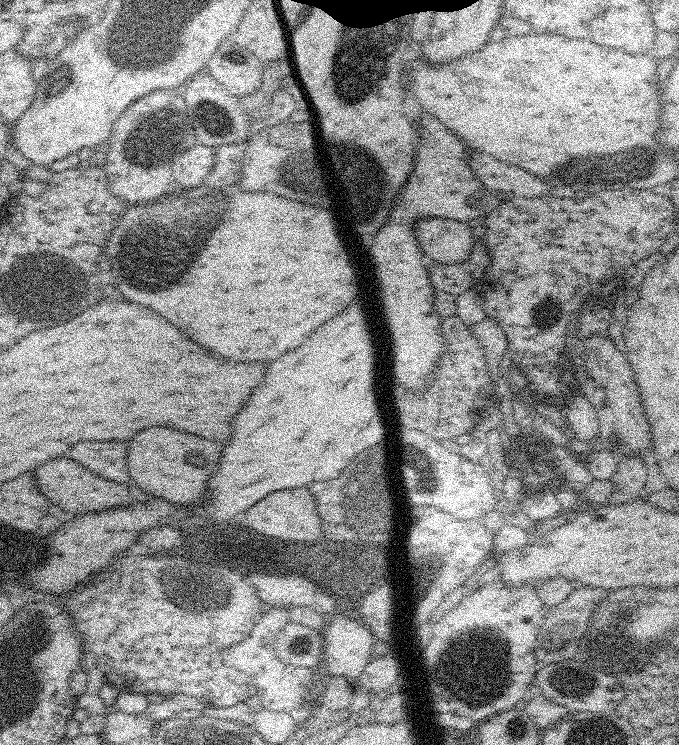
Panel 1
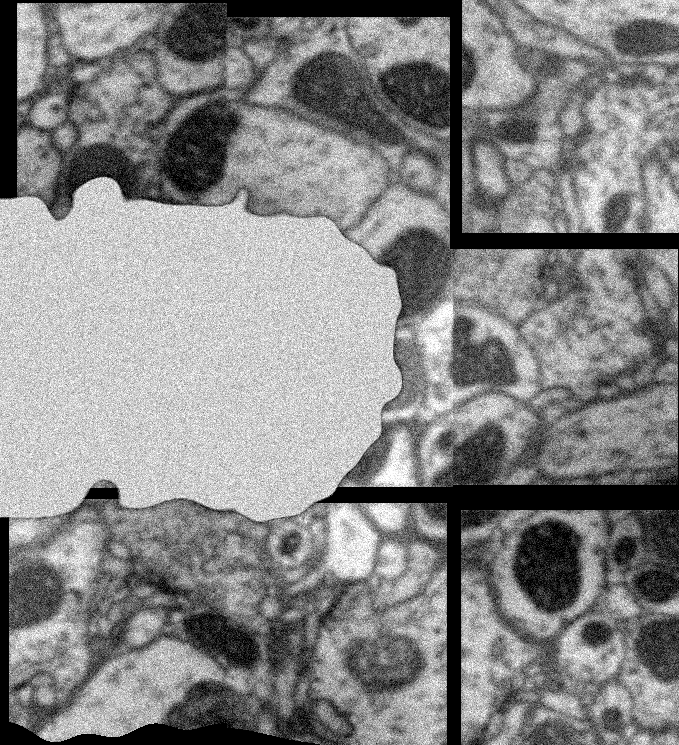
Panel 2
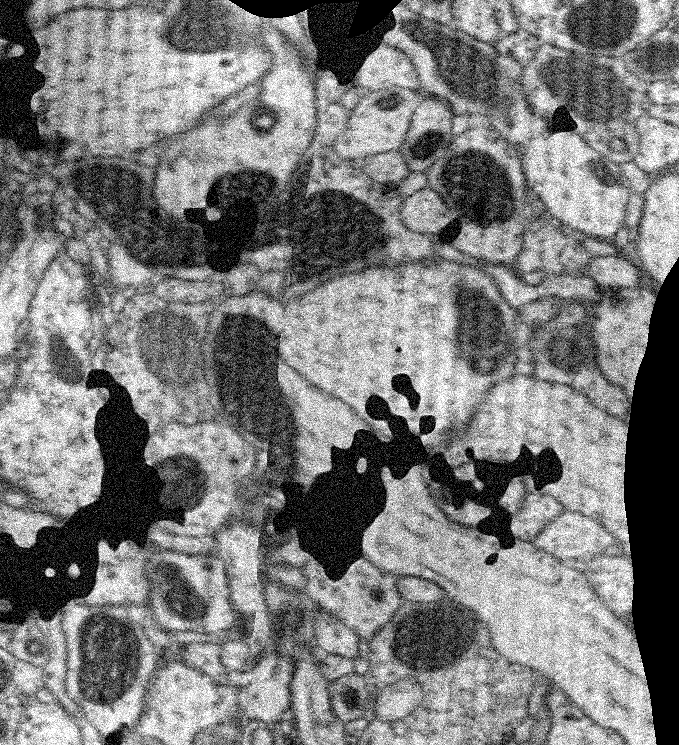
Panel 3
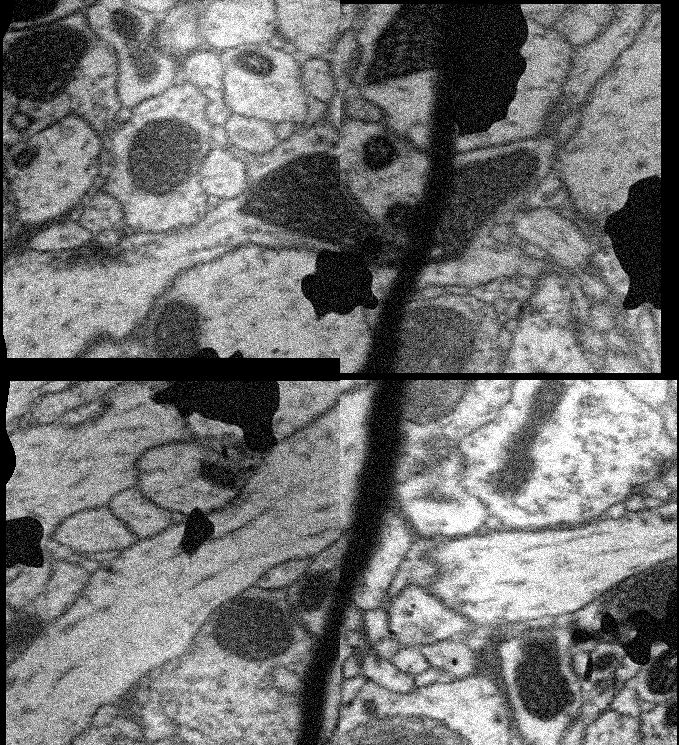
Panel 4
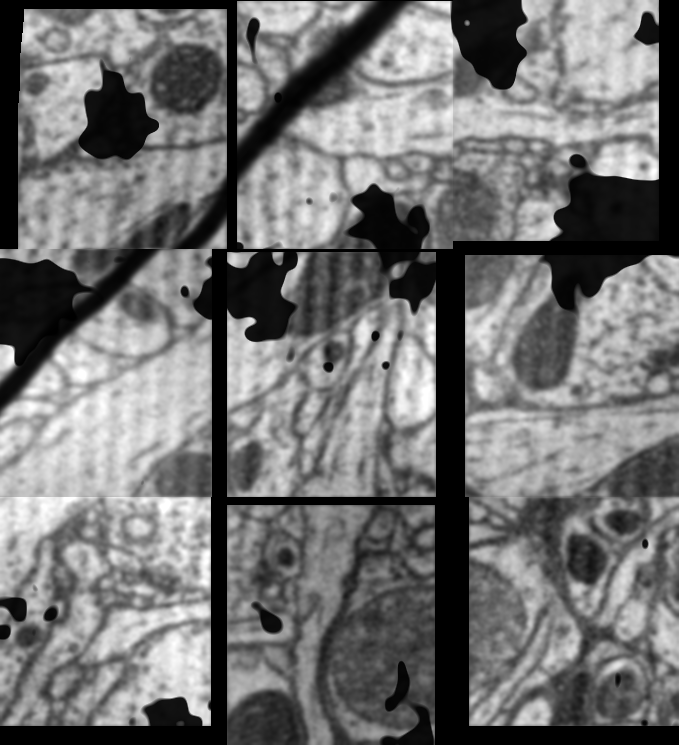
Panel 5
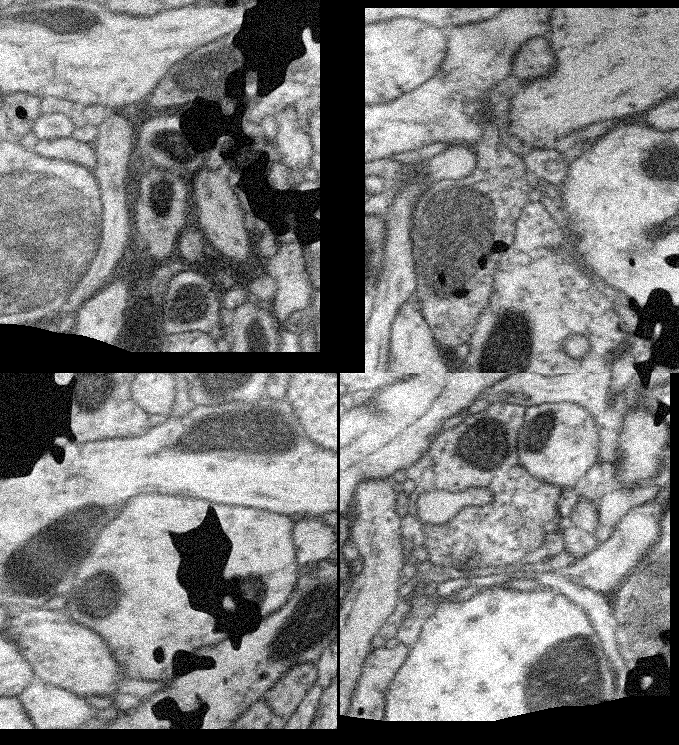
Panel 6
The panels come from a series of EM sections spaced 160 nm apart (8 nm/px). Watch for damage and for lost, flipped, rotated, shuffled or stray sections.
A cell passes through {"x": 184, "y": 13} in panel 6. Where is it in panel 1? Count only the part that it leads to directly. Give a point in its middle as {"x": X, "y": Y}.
{"x": 615, "y": 547}

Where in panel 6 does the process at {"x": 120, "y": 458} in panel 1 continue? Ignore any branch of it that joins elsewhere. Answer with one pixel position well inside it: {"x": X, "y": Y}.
{"x": 52, "y": 710}

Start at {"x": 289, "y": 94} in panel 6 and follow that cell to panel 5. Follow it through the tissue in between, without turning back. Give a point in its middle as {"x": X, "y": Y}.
{"x": 622, "y": 586}

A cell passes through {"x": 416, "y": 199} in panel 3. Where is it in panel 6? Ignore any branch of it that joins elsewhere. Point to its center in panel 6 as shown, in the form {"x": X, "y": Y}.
{"x": 155, "y": 391}

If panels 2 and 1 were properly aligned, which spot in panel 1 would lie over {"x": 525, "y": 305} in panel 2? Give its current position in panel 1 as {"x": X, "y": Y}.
{"x": 460, "y": 427}

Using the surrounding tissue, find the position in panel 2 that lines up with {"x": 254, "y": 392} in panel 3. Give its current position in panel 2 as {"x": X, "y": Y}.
{"x": 403, "y": 270}

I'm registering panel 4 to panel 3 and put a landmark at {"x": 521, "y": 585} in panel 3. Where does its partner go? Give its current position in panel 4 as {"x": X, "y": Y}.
{"x": 166, "y": 583}

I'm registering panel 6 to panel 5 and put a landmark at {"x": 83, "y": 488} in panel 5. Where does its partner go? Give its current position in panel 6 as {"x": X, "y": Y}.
{"x": 392, "y": 455}

